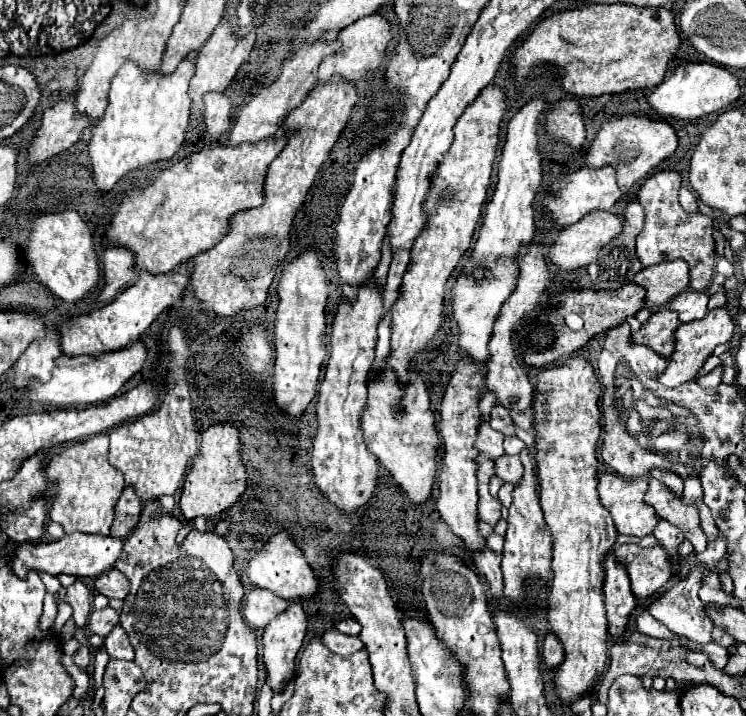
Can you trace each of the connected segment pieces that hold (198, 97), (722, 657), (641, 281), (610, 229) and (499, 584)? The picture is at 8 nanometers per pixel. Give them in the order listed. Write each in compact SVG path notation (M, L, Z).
M223 19L217 29L213 31L213 35L209 37L209 41L203 45L203 49L197 53L195 59L195 75L191 77L191 87L189 87L189 97L193 101L193 105L199 109L199 113L203 113L203 95L209 91L219 91L223 93L229 83L233 81L233 77L237 75L239 67L245 63L245 59L251 53L251 47L255 43L255 31L251 31L251 35L245 37L235 37L231 33L231 25L227 19Z
M683 637L683 641L685 641L686 645L689 645L691 649L703 649L708 655L715 667L723 669L730 658L730 653L724 647L711 642L707 645L699 645L693 641L687 641L685 637Z
M667 261L641 269L633 277L633 283L645 289L645 307L659 309L687 289L689 269L685 261Z
M593 211L593 213L585 215L581 221L577 221L575 225L563 227L559 231L559 237L553 241L553 245L549 249L549 261L565 271L585 267L595 259L599 249L603 249L611 239L615 239L621 233L621 227L623 227L623 217L613 215L609 211Z
M483 549L481 553L475 553L475 567L479 575L487 579L489 595L493 601L499 601L503 597L503 573L501 573L501 555L493 553L489 549Z

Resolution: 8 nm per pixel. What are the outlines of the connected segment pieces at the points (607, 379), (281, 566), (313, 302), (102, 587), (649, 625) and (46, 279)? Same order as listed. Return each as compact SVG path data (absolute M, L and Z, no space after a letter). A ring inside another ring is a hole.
M623 321L621 325L609 329L607 335L605 335L603 351L601 351L599 361L597 361L603 393L619 393L617 383L621 383L623 379L631 379L631 377L637 377L641 385L655 385L657 391L663 391L665 387L657 381L657 375L663 373L663 369L667 367L667 359L657 355L657 353L653 353L653 349L629 343L629 337L631 337L631 331L629 331L629 323L627 321Z
M281 531L275 537L271 537L269 543L263 547L263 551L249 561L249 579L253 585L271 589L273 593L277 593L277 597L283 597L285 601L313 599L319 593L319 583L313 569L309 567L301 549L293 543L287 531Z
M313 251L301 253L282 271L279 281L279 307L275 318L275 403L293 419L299 419L305 407L317 393L321 363L327 355L325 341L325 303L327 303L327 277Z
M112 568L95 579L95 591L109 599L123 600L129 593L129 581L123 573Z
M643 611L643 613L637 617L637 627L639 627L639 631L645 633L645 635L665 637L665 639L673 639L673 637L675 637L675 635L671 635L671 633L665 629L665 625L657 623L647 611Z
M75 211L37 215L33 219L33 233L29 237L27 255L41 283L65 303L87 299L99 285L101 271L93 237L87 223Z

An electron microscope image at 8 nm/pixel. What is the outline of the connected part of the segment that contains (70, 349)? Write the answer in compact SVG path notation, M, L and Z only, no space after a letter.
M187 263L175 267L173 271L169 271L165 275L153 275L147 271L139 271L139 279L131 287L127 287L123 293L119 293L115 297L115 301L107 303L101 309L67 319L57 325L63 355L67 355L67 357L101 355L107 351L119 351L119 349L127 347L157 319L157 315L161 311L165 311L177 303L177 299L187 289L187 285L189 285Z

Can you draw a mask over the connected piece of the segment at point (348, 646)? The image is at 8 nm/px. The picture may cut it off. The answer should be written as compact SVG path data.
M329 629L325 635L323 635L323 643L339 653L339 655L351 655L355 651L359 651L363 647L363 643L359 641L359 637L347 637L347 635L341 635L337 633L337 629Z

